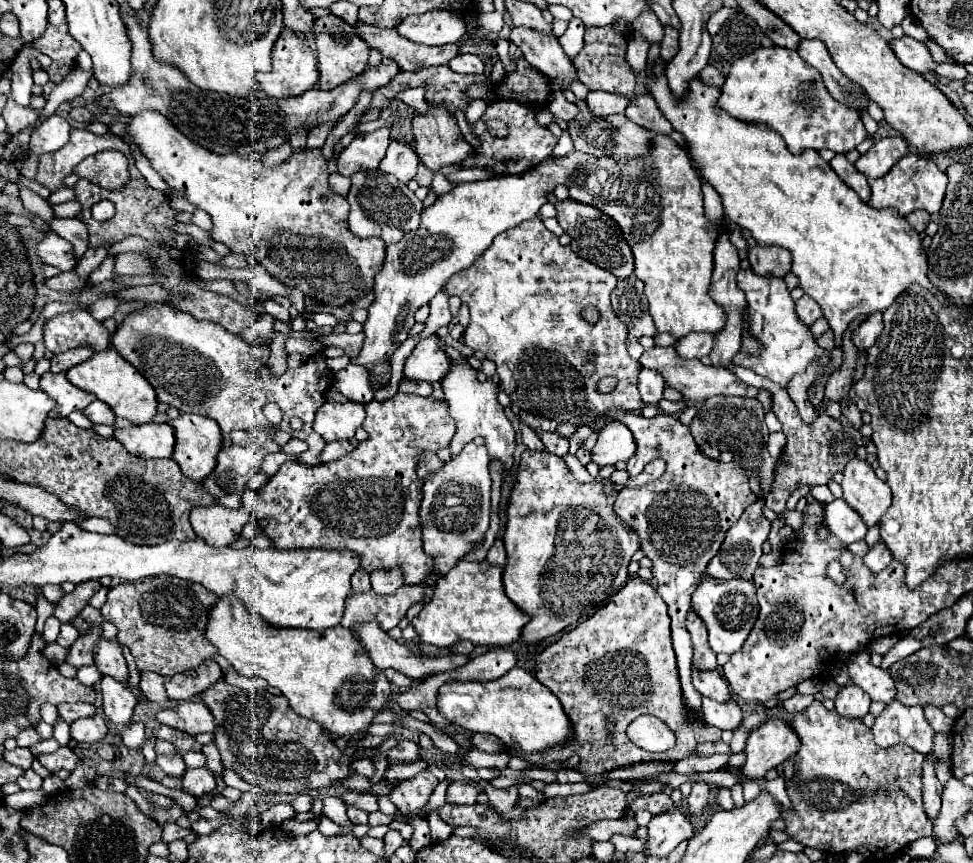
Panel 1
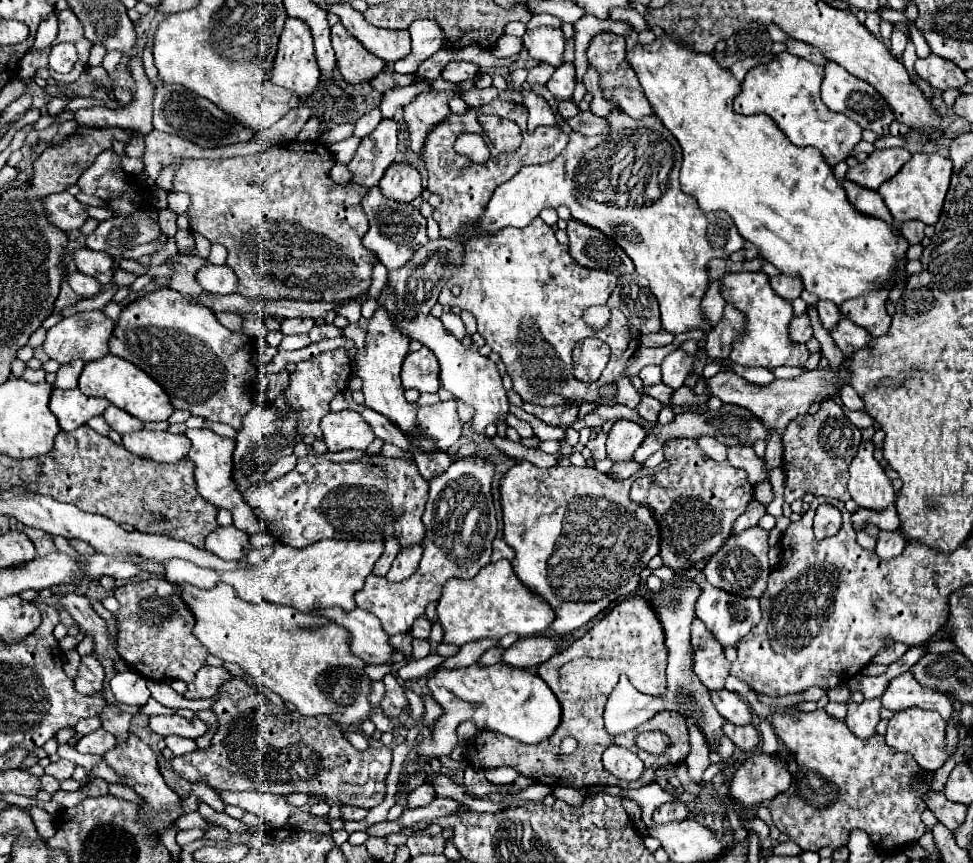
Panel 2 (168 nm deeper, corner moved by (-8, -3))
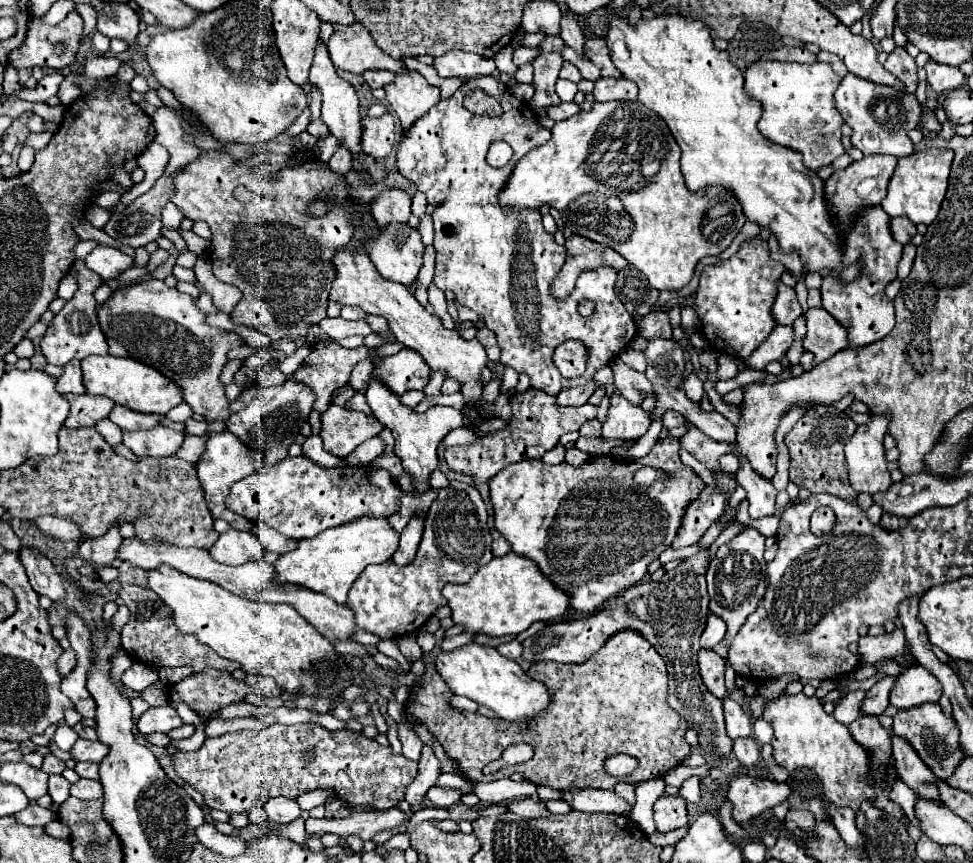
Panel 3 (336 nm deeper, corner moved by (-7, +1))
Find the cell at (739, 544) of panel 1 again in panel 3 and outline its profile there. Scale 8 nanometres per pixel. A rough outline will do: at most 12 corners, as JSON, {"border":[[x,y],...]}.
{"border":[[747,527],[707,569],[711,613],[733,637],[765,593],[765,537]]}

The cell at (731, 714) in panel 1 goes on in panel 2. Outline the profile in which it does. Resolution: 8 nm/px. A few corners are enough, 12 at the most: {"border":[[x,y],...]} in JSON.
{"border":[[724,723],[724,733],[742,751],[754,751],[760,735],[752,725]]}

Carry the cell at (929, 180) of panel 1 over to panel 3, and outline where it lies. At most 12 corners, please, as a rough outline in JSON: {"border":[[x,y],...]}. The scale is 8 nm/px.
{"border":[[915,151],[881,201],[891,217],[929,225],[945,197],[953,151]]}

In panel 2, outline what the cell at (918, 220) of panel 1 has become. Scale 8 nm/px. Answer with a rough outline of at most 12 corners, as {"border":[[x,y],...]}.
{"border":[[920,221],[902,225],[910,245],[916,245],[924,237],[924,225]]}

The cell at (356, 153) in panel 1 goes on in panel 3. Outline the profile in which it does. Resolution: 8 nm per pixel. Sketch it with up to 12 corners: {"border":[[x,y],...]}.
{"border":[[393,115],[361,121],[361,151],[383,159],[393,151]]}

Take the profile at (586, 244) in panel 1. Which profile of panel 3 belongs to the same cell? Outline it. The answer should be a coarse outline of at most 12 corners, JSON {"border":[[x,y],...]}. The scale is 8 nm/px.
{"border":[[581,235],[565,241],[567,261],[553,295],[567,297],[585,269],[625,269],[629,263],[607,245]]}

